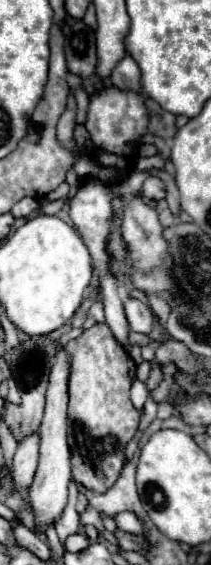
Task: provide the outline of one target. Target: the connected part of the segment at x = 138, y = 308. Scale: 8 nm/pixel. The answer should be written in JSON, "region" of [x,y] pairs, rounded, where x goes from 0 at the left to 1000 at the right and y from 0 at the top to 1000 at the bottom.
{"region":[[[616,526],[588,536],[588,550],[597,550],[597,565],[607,565],[626,586],[692,589],[692,593],[720,586],[730,565],[720,565],[720,550],[711,550],[701,540],[682,540],[673,533]]]}

